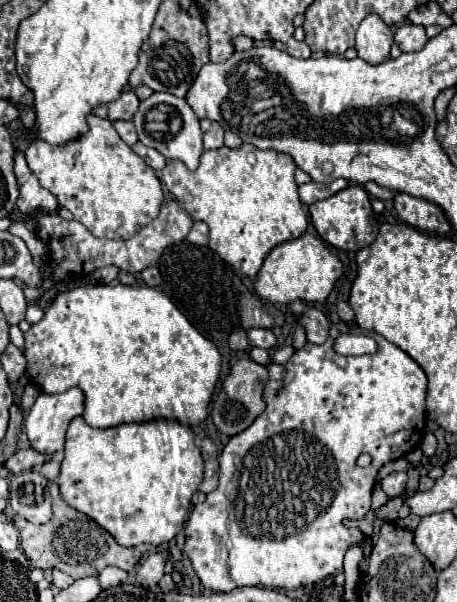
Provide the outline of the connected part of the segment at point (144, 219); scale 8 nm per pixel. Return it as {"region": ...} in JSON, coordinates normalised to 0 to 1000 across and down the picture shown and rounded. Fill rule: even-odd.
{"region":[[[199,189],[190,203],[195,219],[142,243],[72,233],[55,249],[59,272],[85,306],[125,329],[129,342],[155,349],[160,362],[182,369],[204,392],[282,399],[344,362],[357,339],[352,302],[339,282],[260,229],[239,199]]]}

